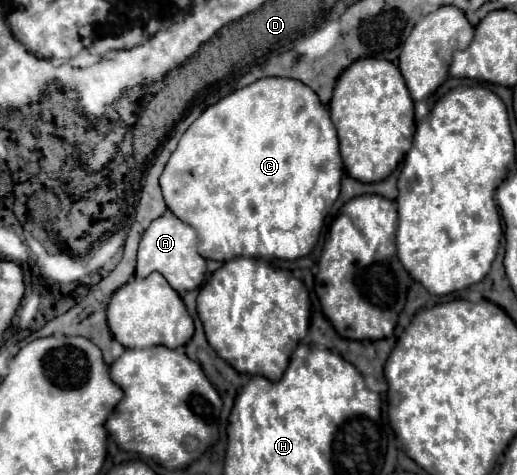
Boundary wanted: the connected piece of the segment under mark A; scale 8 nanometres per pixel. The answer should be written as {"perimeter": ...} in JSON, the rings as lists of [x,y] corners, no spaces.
{"perimeter":[[[170,210],[154,220],[140,240],[136,278],[146,278],[152,272],[160,272],[178,294],[198,288],[206,274],[206,260],[196,250],[196,232],[182,224]]]}

